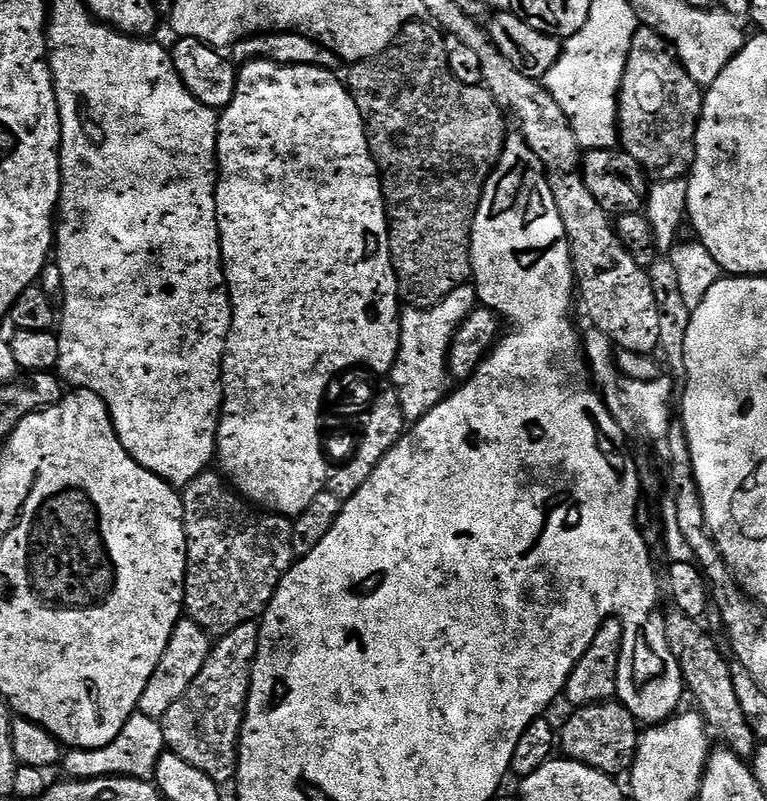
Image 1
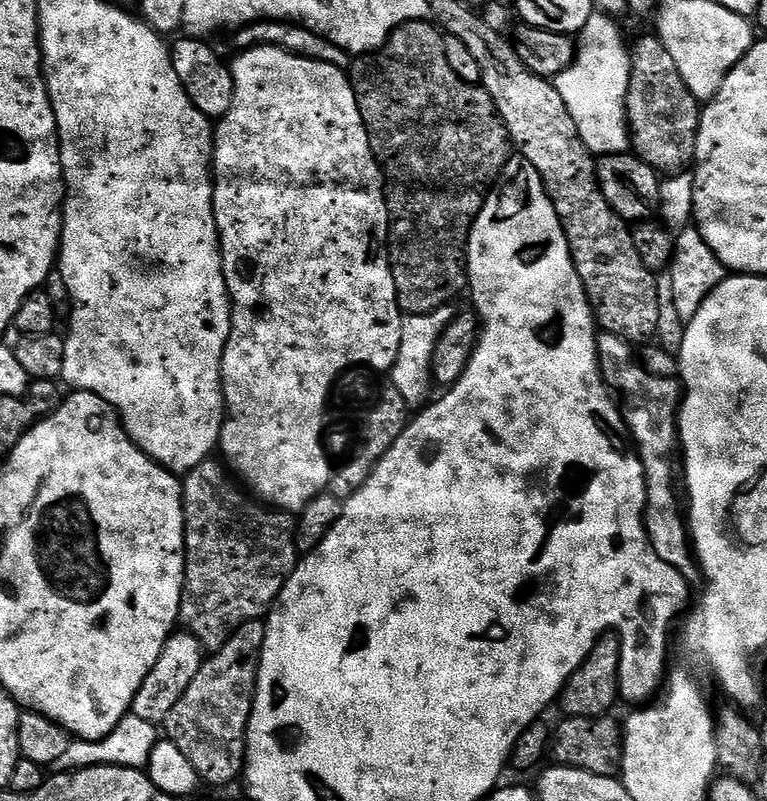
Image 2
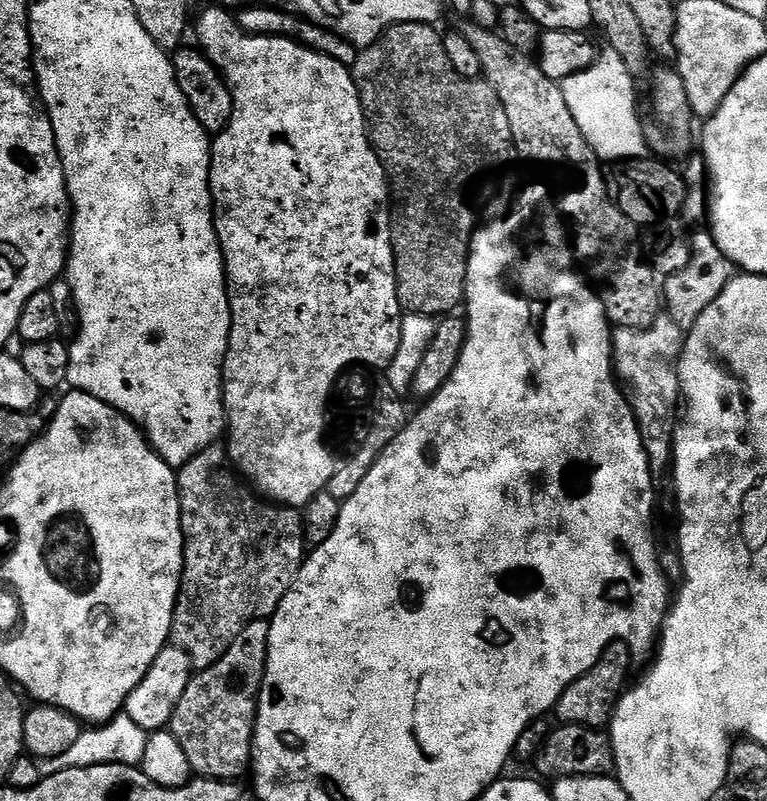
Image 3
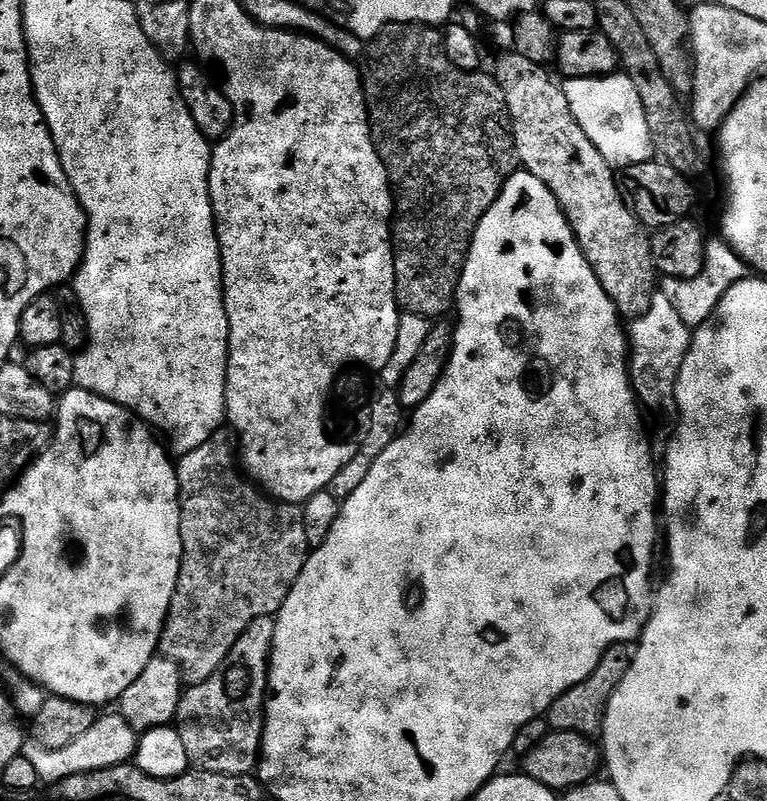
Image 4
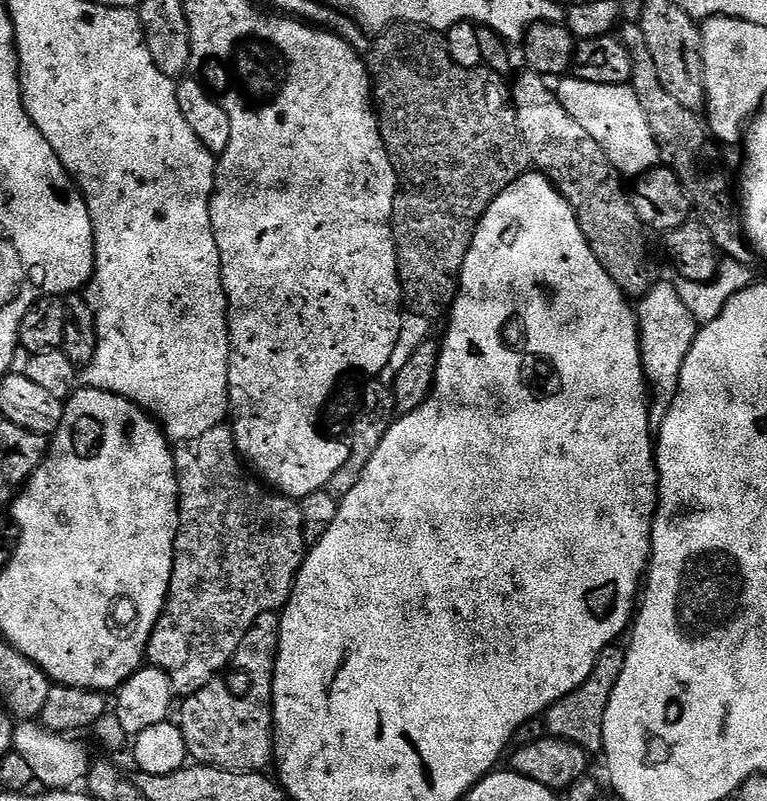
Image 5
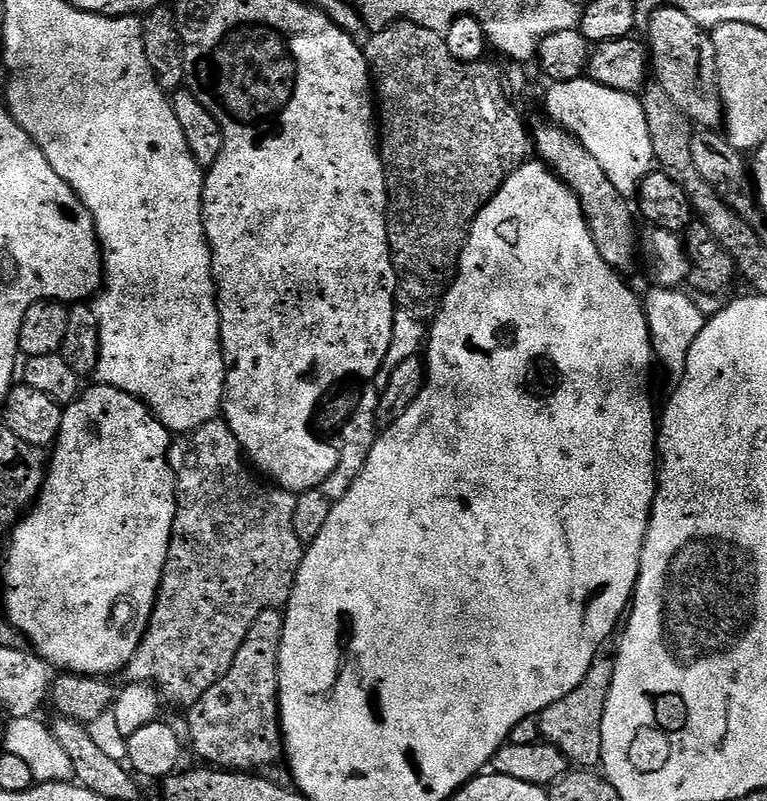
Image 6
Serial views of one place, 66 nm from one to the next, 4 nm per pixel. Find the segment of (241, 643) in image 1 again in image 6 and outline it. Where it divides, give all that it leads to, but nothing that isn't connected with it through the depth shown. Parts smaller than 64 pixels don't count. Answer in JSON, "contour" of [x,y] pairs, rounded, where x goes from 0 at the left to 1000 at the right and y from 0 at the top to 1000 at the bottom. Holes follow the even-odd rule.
{"contour":[[[364,759],[342,762],[326,782],[326,792],[310,806],[300,836],[244,885],[244,928],[267,955],[304,964],[349,961],[366,953],[370,918],[365,915],[365,858],[362,826],[368,806],[370,765]]]}

